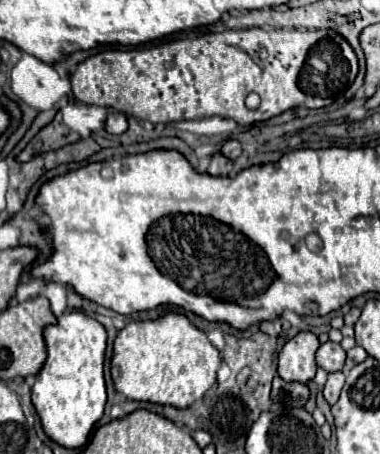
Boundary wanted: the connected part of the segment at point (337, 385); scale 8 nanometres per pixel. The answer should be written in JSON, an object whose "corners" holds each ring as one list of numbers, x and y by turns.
{"corners":[[343,371,329,373,329,379,327,379,325,387,323,387,323,395,325,395,325,399,329,401,329,405,333,405,333,403,339,399,339,393,341,393,343,385,345,385,345,375,343,375]]}

